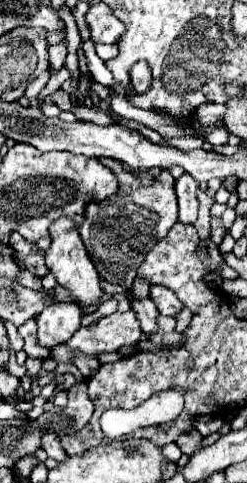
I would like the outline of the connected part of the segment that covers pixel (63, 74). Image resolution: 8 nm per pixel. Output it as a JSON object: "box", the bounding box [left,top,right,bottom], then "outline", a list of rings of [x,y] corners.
{"box":[38,67,70,107],"outline":[[[62,67],[55,75],[51,76],[46,86],[38,95],[38,106],[41,107],[45,103],[46,96],[60,89],[63,82],[69,78],[70,72],[65,67]]]}

